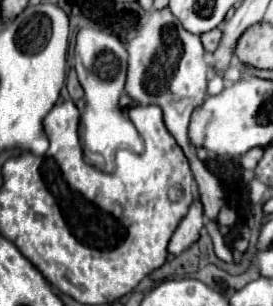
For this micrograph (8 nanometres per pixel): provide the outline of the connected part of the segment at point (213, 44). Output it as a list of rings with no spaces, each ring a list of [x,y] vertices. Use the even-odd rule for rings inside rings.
[[[215,29],[215,31],[207,31],[201,35],[201,41],[203,41],[203,47],[207,51],[215,51],[219,47],[219,39],[221,39],[221,29]]]

